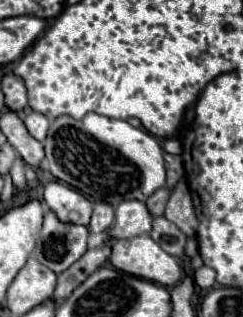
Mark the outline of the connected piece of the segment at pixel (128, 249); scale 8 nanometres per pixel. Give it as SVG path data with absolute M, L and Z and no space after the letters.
M138 235L132 239L116 239L112 243L110 263L130 275L174 287L182 276L176 259L168 255L150 235Z

